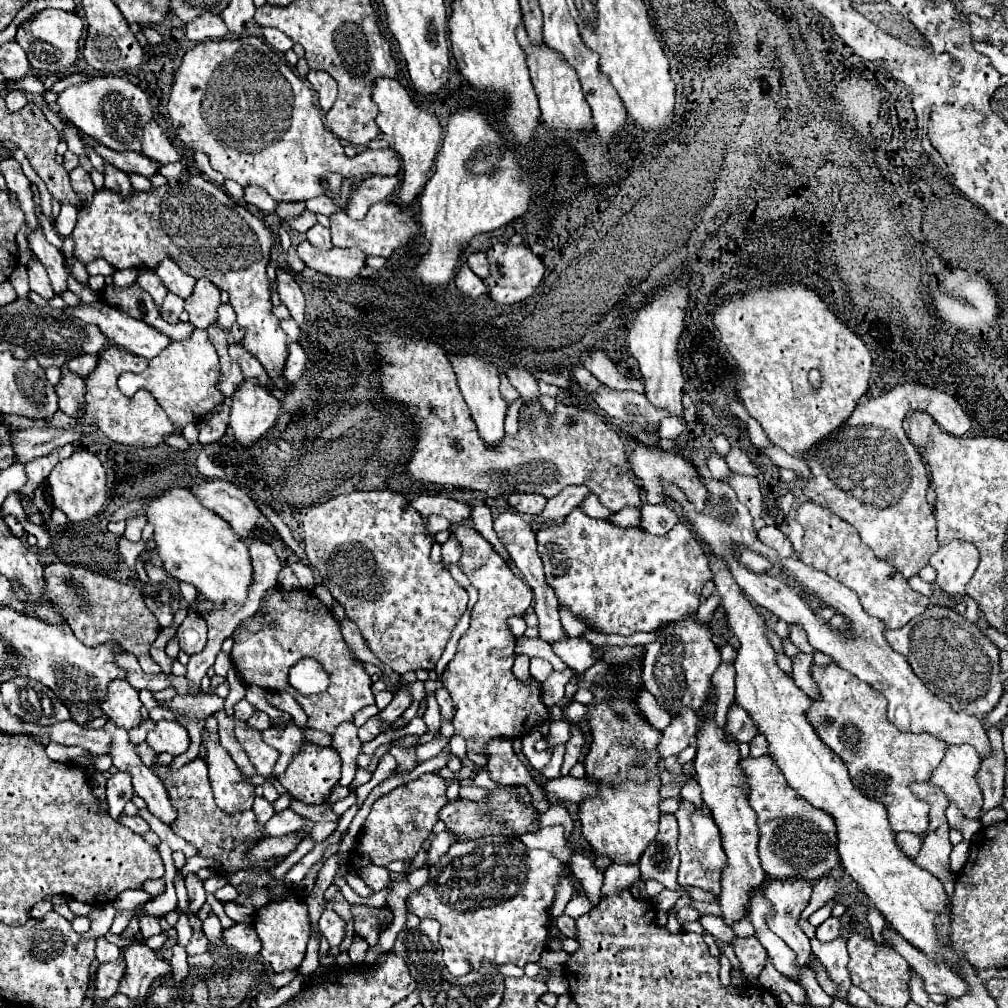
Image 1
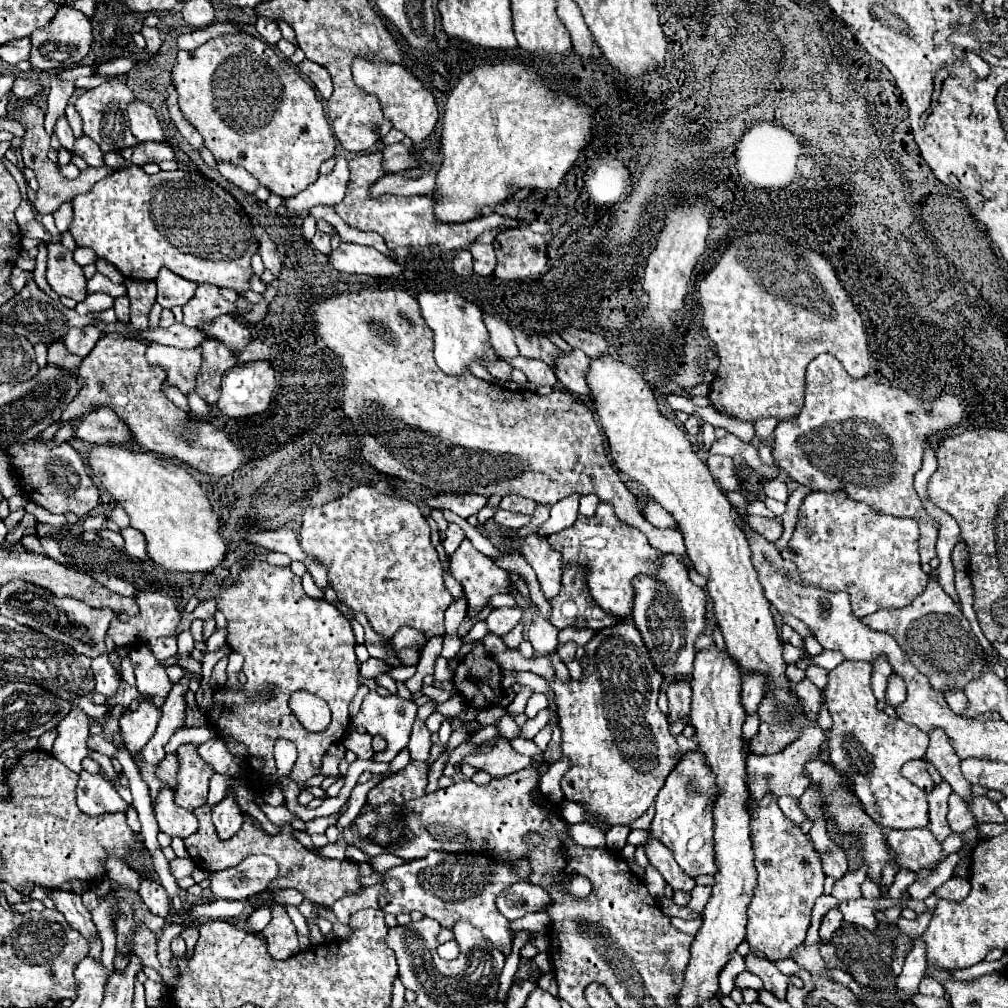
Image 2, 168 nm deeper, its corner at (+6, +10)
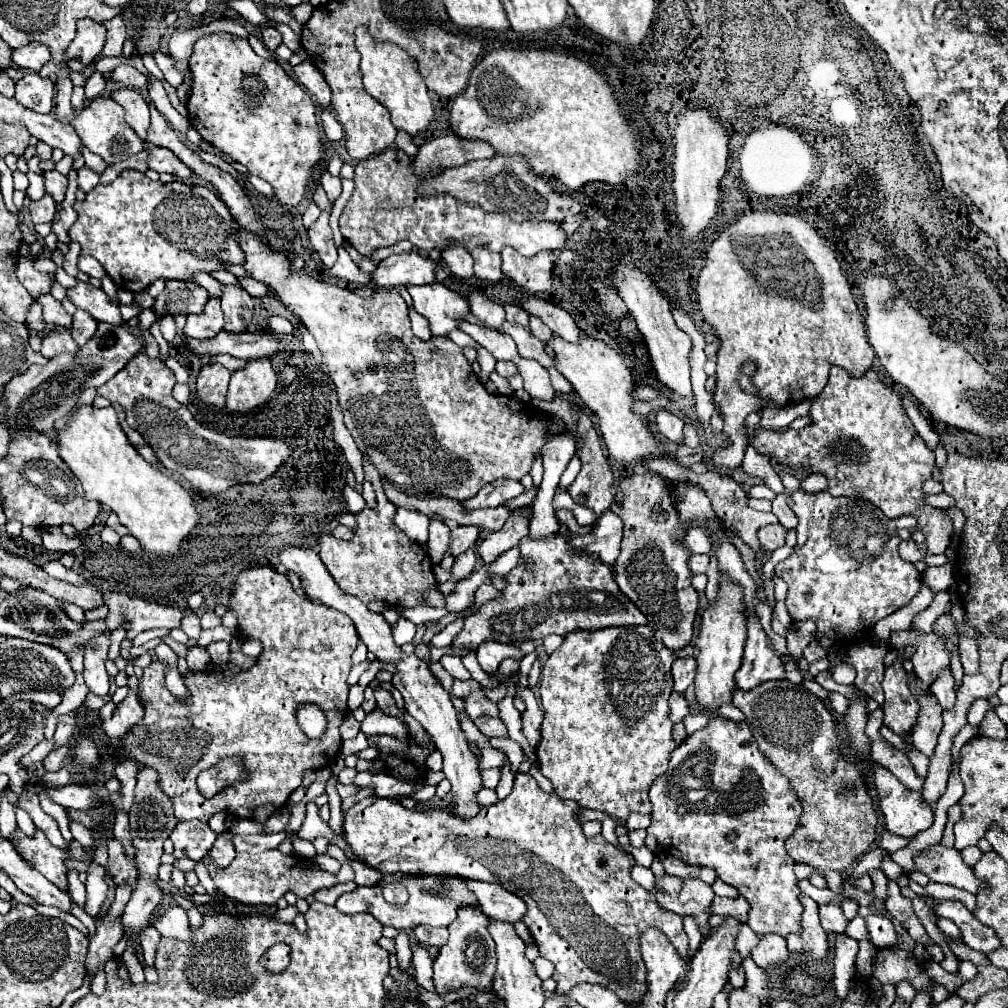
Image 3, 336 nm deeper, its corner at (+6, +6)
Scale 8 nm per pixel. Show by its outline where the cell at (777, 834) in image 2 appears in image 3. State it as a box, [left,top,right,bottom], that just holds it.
[648,717,802,937]

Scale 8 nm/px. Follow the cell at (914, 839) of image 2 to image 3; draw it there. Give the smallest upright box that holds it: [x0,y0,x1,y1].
[916,845,984,895]

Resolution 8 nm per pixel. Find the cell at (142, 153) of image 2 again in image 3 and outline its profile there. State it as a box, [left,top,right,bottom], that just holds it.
[148,147,194,179]

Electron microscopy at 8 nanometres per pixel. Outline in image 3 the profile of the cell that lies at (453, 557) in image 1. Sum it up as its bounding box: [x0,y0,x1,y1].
[450,525,480,555]

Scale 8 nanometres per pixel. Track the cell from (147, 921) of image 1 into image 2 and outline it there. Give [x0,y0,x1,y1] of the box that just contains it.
[138,875,170,917]

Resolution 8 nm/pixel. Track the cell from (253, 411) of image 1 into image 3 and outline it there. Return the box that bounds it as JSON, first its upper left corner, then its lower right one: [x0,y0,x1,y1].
[226,359,276,411]

